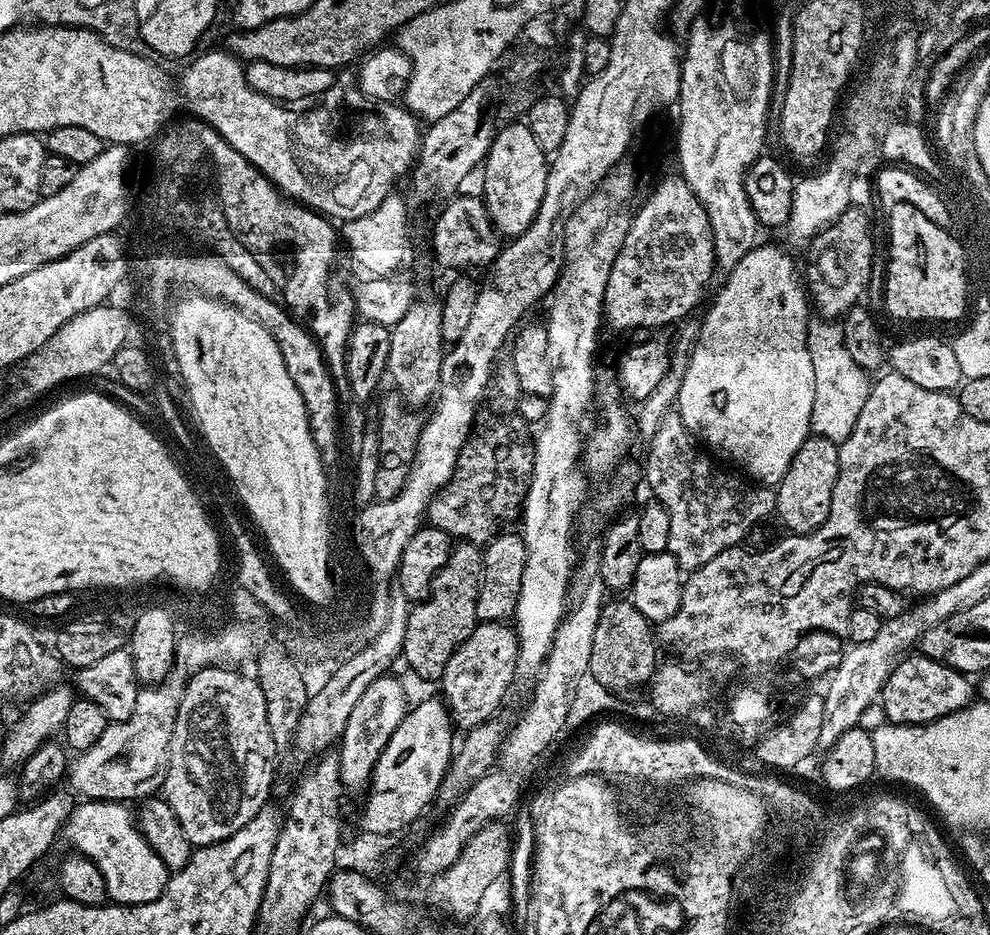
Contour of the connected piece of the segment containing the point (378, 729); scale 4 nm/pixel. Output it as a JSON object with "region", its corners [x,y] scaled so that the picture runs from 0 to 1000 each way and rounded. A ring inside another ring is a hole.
{"region":[[[389,721],[382,724],[367,739],[341,793],[343,835],[351,844],[352,842],[367,844],[375,835],[381,811],[385,809],[390,794],[397,787],[398,781],[405,774],[411,761],[410,740],[405,729],[395,723]]]}

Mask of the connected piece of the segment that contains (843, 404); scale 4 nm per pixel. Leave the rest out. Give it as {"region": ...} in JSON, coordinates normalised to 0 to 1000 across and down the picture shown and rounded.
{"region":[[[820,340],[816,344],[816,373],[822,391],[822,434],[818,443],[819,465],[841,471],[846,477],[863,460],[871,434],[875,434],[878,399],[859,383],[853,369],[853,348],[844,342]]]}

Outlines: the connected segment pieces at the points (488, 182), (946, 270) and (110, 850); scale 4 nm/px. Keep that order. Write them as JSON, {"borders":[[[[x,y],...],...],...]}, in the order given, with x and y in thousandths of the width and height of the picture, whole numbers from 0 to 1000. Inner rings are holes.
{"borders":[[[[510,132],[497,149],[493,167],[487,176],[487,213],[498,245],[502,249],[506,248],[509,255],[525,252],[535,242],[535,237],[539,237],[539,229],[543,229],[543,220],[547,220],[547,207],[552,207],[554,178],[552,164],[532,132]]],[[[917,218],[905,219],[896,224],[897,231],[897,296],[893,299],[893,325],[897,334],[905,342],[966,342],[974,334],[974,328],[979,328],[978,289],[976,286],[973,264],[956,246],[948,244],[943,237],[935,233],[930,225]]],[[[91,856],[88,858],[78,859],[77,865],[71,871],[68,881],[65,883],[64,893],[73,897],[73,903],[78,912],[82,916],[88,916],[97,924],[99,930],[102,932],[103,939],[106,940],[108,952],[108,961],[119,967],[146,967],[147,965],[156,965],[165,956],[167,950],[170,949],[171,930],[164,922],[164,918],[160,918],[160,913],[156,913],[156,909],[152,905],[152,901],[147,901],[147,896],[138,884],[139,877],[128,859],[118,858],[116,856]]]]}

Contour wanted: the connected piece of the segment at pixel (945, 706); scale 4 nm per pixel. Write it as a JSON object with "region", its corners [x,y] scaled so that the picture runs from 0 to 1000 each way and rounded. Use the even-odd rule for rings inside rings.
{"region":[[[914,701],[906,708],[889,738],[887,750],[894,757],[896,773],[938,774],[983,752],[984,732],[978,728],[981,726],[975,720],[941,706],[938,702],[924,701]]]}

